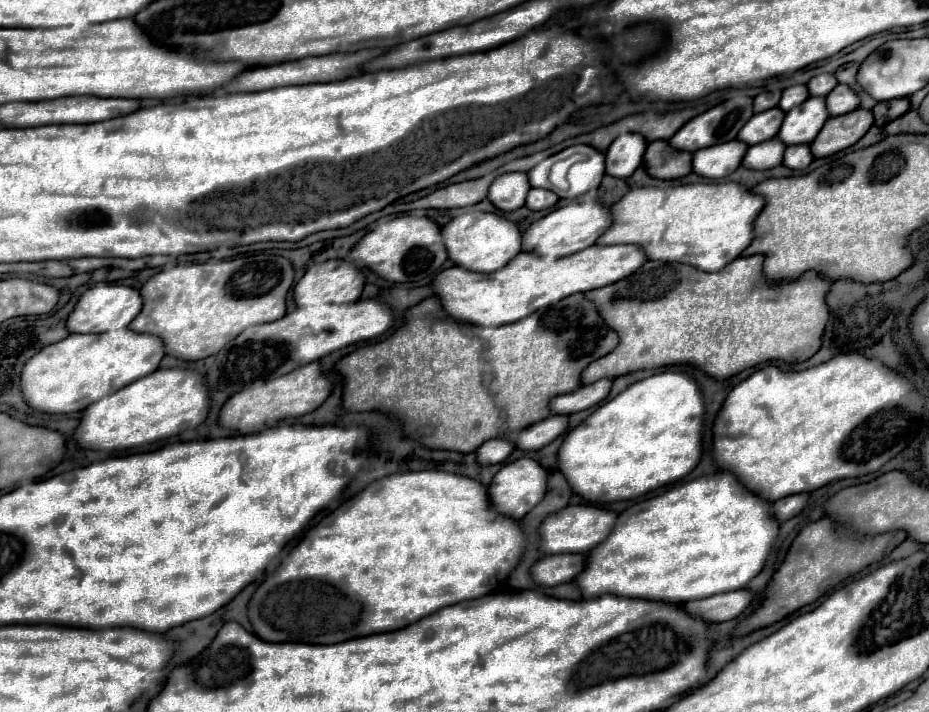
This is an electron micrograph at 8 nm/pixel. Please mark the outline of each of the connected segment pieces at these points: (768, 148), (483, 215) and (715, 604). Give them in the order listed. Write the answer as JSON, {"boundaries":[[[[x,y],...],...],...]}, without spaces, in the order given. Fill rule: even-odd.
{"boundaries":[[[[778,137],[764,141],[762,145],[752,145],[748,147],[742,165],[748,169],[772,169],[782,163],[784,149],[786,145]]],[[[474,211],[452,219],[442,227],[442,239],[446,243],[450,259],[470,271],[492,273],[510,263],[518,253],[522,253],[522,231],[514,221],[508,221],[496,213]]],[[[738,589],[738,591],[728,591],[728,593],[712,595],[706,599],[698,599],[698,601],[688,601],[684,605],[686,605],[686,611],[692,615],[706,617],[706,621],[722,623],[742,615],[744,609],[752,605],[752,601],[754,601],[752,591]]]]}

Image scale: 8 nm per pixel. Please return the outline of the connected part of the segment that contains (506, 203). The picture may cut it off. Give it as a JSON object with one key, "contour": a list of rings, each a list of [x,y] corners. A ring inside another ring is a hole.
{"contour":[[[506,173],[490,185],[488,199],[502,211],[514,211],[526,203],[528,191],[530,181],[526,173]]]}

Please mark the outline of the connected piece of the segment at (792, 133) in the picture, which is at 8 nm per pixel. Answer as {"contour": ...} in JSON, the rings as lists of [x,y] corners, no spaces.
{"contour":[[[810,97],[800,107],[794,107],[786,113],[786,119],[780,127],[778,137],[786,145],[798,145],[798,143],[812,143],[824,123],[828,121],[826,113],[826,99],[822,97]]]}

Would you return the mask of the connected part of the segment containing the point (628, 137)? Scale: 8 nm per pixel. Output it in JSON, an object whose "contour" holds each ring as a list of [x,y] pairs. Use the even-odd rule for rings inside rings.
{"contour":[[[626,133],[610,145],[606,151],[606,173],[614,177],[630,177],[642,163],[646,153],[646,141],[638,133]]]}

